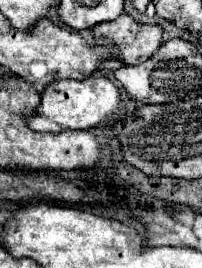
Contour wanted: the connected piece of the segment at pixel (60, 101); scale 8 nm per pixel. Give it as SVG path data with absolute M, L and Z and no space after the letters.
M88 76L84 80L58 80L44 88L40 106L28 118L28 126L36 132L88 130L100 124L104 118L118 112L118 102L118 88L104 76Z

